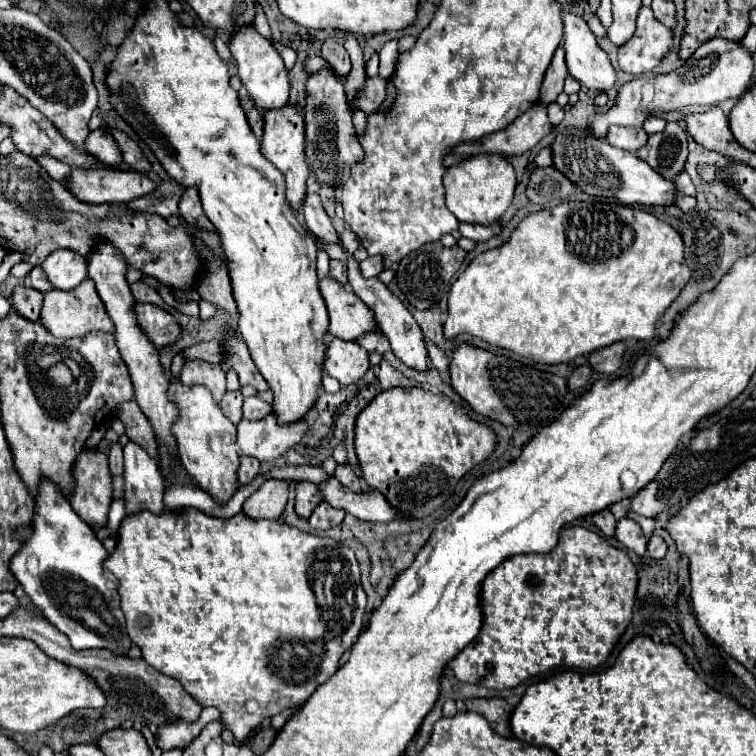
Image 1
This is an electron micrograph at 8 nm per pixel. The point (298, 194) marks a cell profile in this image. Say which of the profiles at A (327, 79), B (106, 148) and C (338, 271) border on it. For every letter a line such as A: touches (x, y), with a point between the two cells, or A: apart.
A: touches (304, 132)
B: apart
C: apart

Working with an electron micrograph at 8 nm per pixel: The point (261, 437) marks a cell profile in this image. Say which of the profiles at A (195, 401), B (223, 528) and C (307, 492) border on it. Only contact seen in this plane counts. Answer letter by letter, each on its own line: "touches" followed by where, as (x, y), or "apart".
A: touches (235, 441)
B: apart
C: apart

